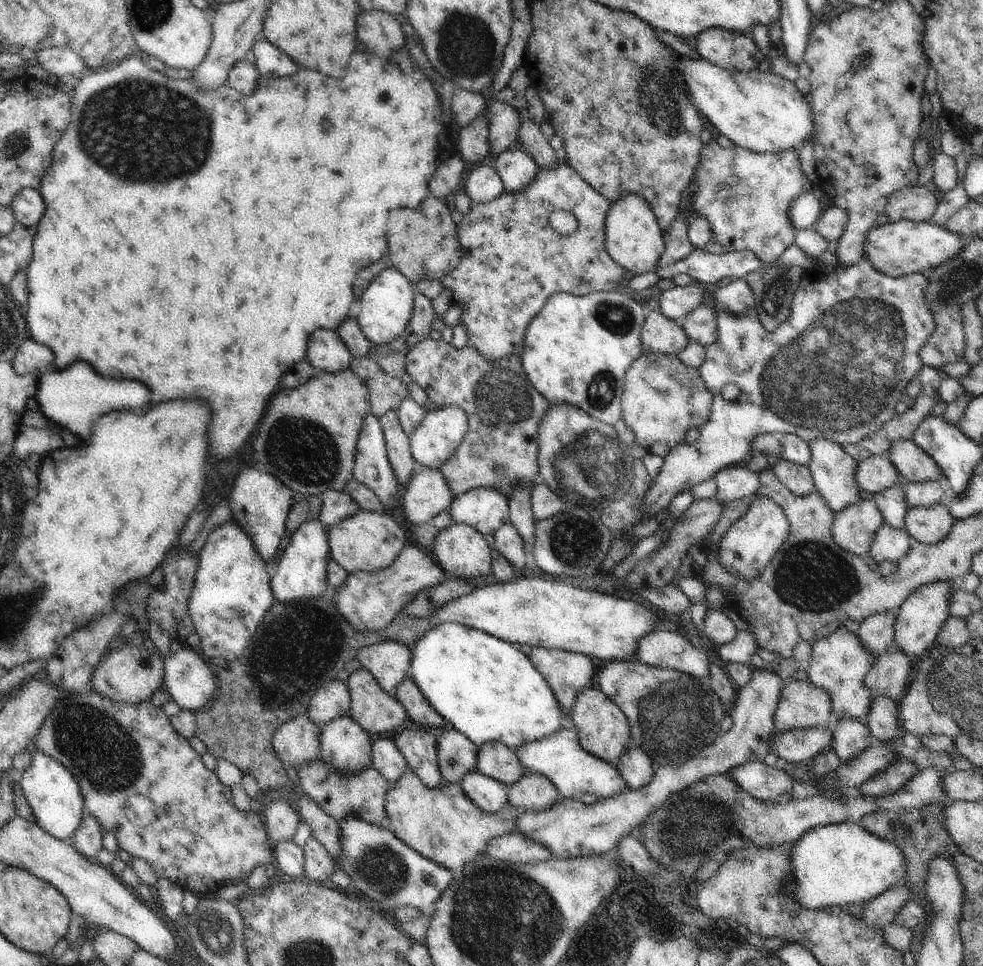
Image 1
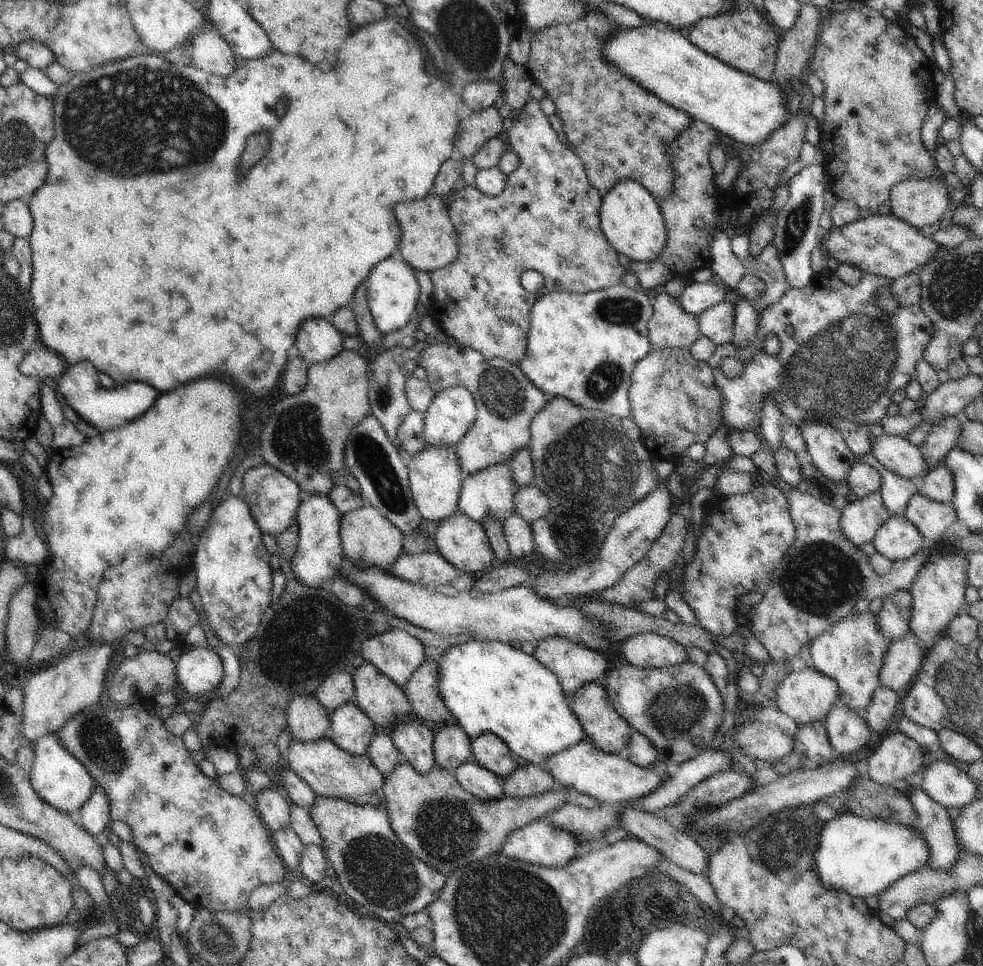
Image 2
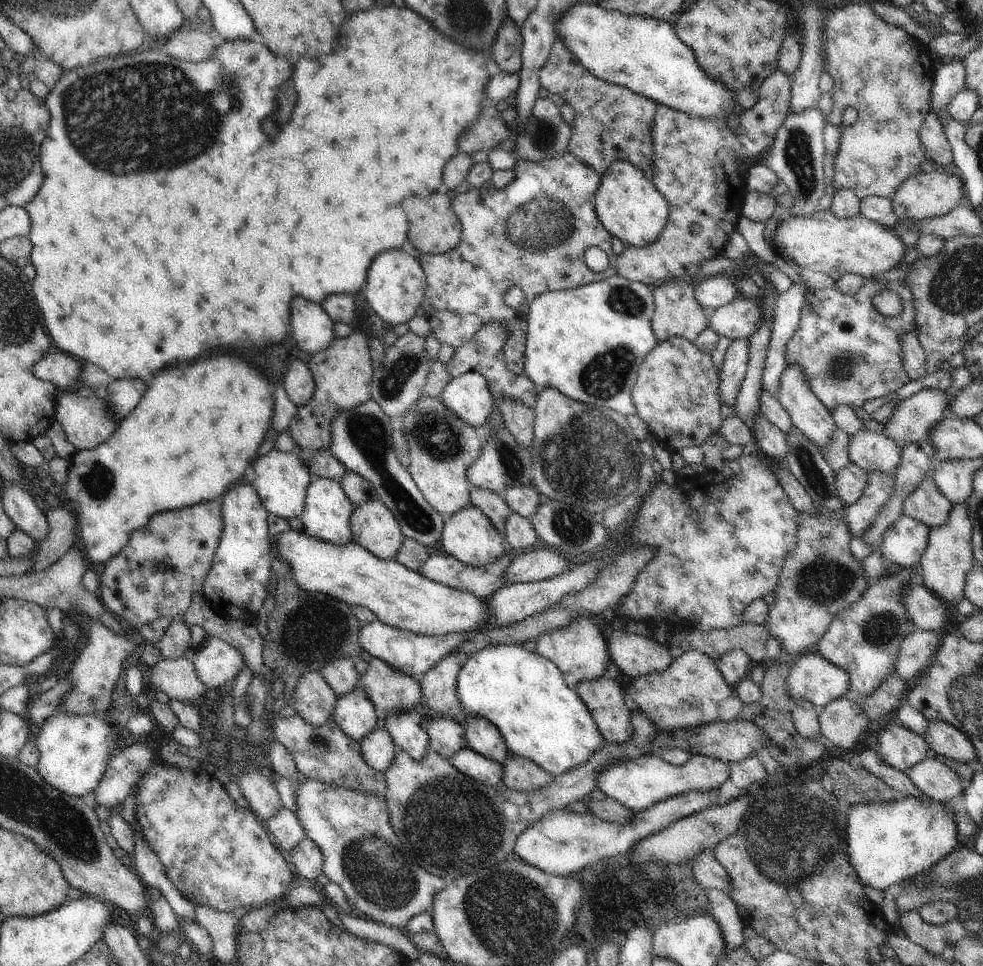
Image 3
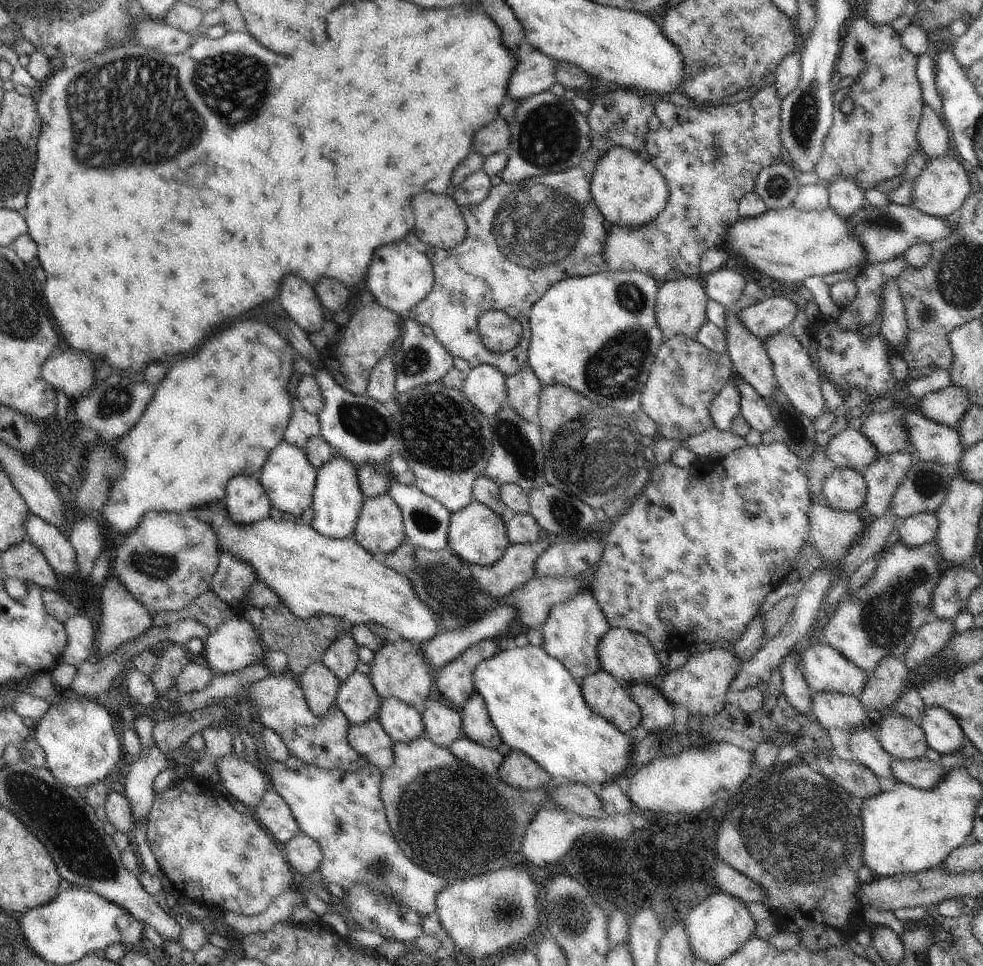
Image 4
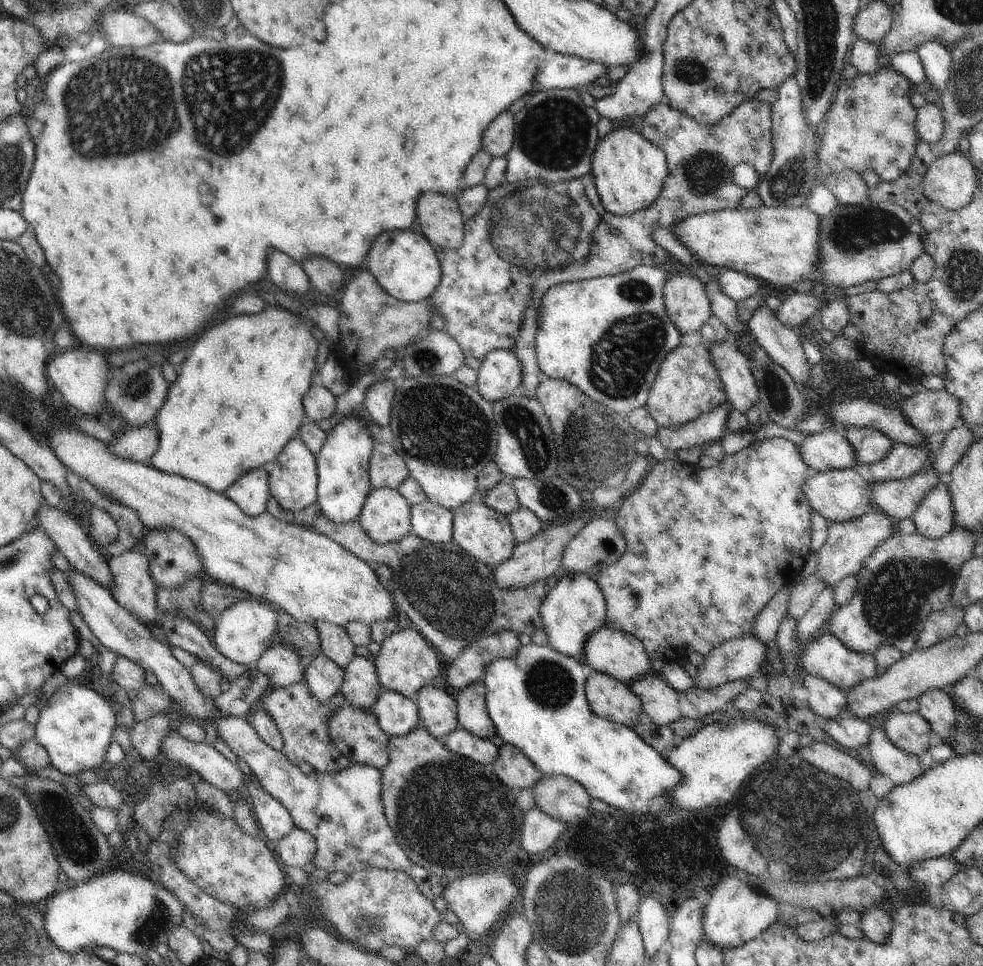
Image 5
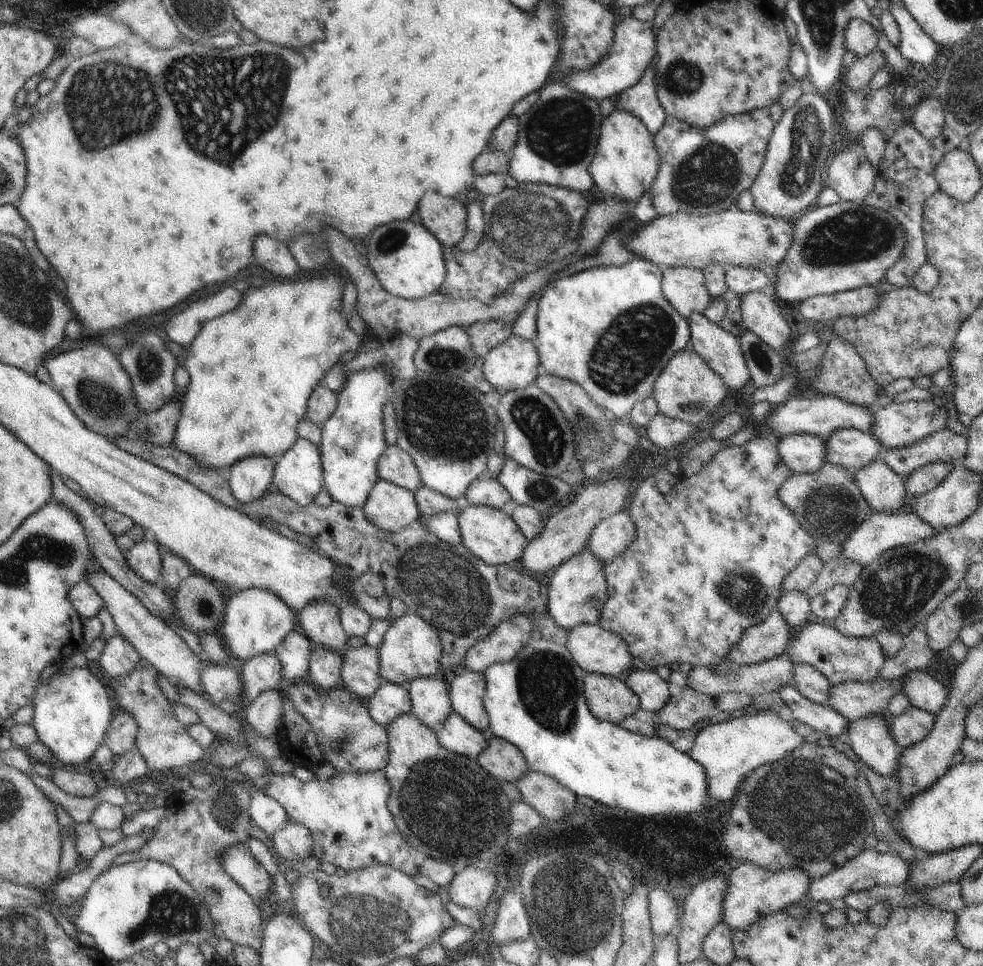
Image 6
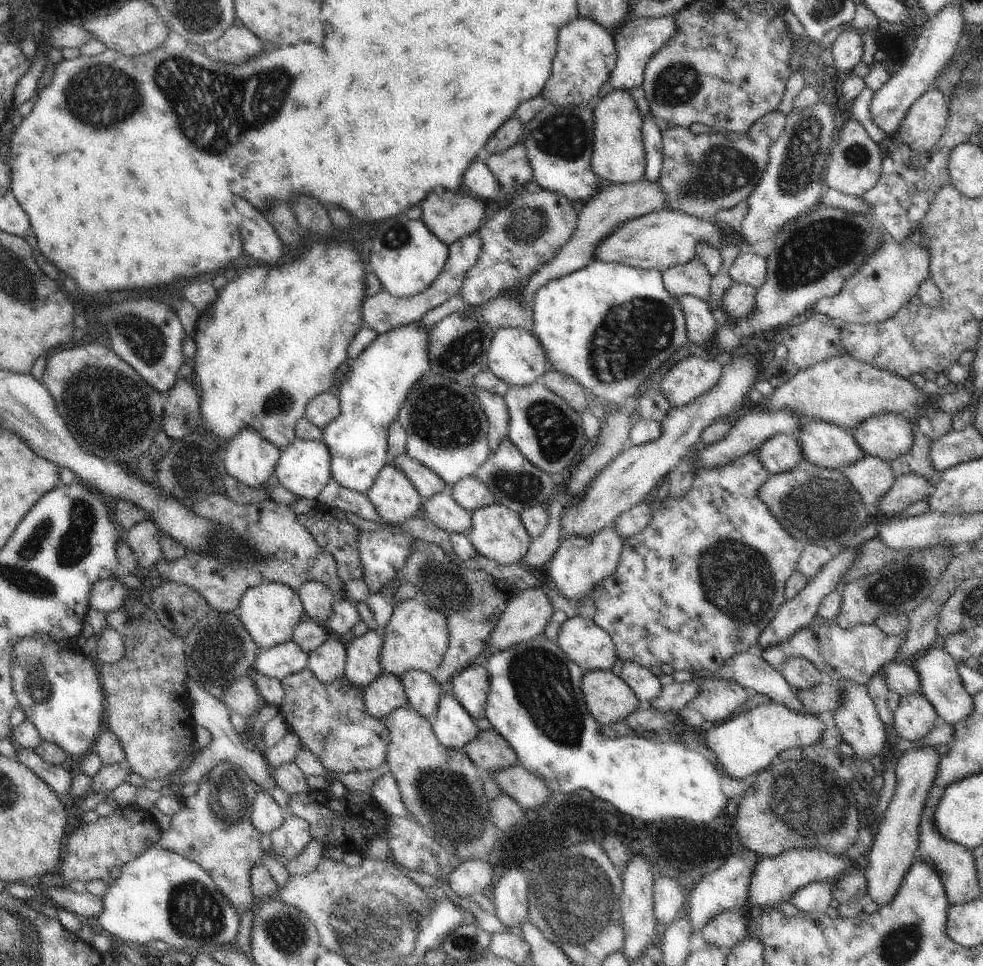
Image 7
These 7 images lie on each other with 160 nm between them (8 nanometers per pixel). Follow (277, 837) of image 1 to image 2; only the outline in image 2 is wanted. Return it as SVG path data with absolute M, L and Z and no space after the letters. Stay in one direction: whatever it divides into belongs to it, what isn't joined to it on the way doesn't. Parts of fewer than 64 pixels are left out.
M265 787L255 793L257 812L270 832L290 824L290 804L278 793L275 787Z

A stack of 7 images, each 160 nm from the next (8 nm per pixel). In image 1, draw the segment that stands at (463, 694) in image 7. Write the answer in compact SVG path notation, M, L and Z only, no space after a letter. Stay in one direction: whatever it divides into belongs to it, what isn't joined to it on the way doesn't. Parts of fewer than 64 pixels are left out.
M485 742L479 748L477 769L508 787L518 782L519 778L523 778L522 768L520 759L503 742Z

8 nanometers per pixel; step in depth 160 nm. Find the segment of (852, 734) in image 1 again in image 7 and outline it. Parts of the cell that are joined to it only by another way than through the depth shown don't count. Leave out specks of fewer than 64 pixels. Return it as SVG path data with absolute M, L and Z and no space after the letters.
M791 657L780 667L787 684L798 690L810 690L821 684L822 674L806 658Z

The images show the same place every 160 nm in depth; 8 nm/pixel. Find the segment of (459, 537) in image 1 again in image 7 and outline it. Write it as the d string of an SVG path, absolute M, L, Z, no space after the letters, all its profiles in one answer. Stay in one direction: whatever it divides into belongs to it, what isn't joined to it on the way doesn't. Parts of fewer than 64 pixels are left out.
M496 502L476 510L472 514L471 524L472 530L470 530L469 540L478 555L482 555L501 565L523 561L532 539L524 529L519 514L514 510L510 510L504 504Z

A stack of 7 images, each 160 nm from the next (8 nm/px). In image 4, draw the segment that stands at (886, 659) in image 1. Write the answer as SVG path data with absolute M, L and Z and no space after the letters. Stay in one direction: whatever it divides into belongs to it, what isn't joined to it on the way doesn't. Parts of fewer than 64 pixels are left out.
M930 618L916 633L912 646L905 652L902 660L909 670L923 665L951 639L955 633L955 619Z

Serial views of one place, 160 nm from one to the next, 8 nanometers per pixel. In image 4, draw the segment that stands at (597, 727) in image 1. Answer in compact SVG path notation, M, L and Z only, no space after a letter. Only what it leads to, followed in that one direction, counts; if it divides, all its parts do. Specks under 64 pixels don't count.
M602 669L580 680L586 704L596 714L607 718L623 733L636 728L641 721L641 708L622 687L622 683Z

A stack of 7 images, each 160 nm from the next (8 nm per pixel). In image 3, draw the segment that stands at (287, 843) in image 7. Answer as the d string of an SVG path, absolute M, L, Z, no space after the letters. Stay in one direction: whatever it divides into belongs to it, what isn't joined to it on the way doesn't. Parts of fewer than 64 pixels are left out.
M304 837L288 855L297 873L308 880L323 879L323 852L308 837Z

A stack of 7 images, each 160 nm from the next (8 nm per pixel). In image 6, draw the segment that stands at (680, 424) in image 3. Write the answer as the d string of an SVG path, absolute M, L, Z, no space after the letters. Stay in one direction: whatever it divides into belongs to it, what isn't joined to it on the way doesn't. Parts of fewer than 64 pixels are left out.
M690 347L680 351L668 361L658 375L653 386L652 396L658 403L659 412L673 419L680 419L697 426L708 416L712 416L729 388L719 374L716 374L704 359Z

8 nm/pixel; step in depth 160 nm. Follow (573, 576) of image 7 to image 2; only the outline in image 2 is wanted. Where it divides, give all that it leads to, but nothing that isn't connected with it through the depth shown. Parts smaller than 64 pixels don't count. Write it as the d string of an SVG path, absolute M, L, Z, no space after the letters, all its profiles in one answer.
M552 637L535 645L533 657L558 675L563 691L569 696L569 699L585 684L596 681L603 682L610 670L606 654L585 645L583 642L566 637Z

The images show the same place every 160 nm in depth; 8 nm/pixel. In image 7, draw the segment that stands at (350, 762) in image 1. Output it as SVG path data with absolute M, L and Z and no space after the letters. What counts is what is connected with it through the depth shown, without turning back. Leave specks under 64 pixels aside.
M369 629L361 638L355 638L346 644L344 676L354 686L365 690L383 674L383 667L380 664L383 643L382 631Z

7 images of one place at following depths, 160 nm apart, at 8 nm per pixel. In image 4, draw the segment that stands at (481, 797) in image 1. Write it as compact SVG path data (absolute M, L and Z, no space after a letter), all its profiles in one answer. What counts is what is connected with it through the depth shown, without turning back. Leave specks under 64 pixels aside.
M464 734L447 746L447 749L456 758L489 775L496 775L503 761L503 755L497 749L473 741Z

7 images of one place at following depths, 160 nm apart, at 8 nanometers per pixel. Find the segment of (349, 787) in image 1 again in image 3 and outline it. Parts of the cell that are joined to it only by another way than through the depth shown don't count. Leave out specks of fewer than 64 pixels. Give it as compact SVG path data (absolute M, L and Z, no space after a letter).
M300 715L272 719L271 738L278 739L294 757L302 778L318 779L330 787L352 787L363 793L385 796L386 783L382 771L372 768L364 759L359 742L352 740L330 717L322 726L312 726Z

